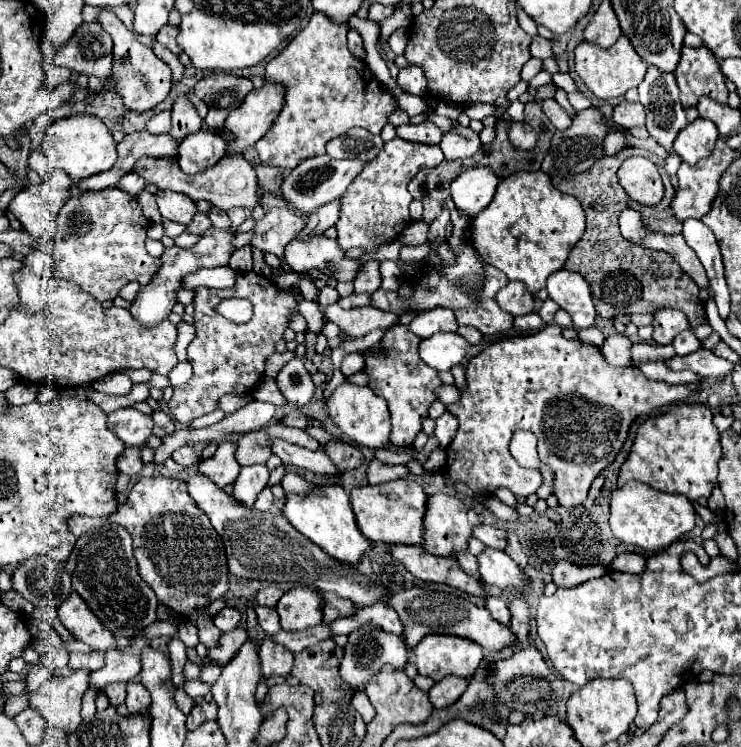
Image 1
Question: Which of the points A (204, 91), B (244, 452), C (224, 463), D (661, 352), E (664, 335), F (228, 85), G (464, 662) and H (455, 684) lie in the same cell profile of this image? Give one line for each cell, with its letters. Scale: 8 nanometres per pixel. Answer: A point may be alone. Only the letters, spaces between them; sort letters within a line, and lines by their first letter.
A F
B
C
D
E
G
H

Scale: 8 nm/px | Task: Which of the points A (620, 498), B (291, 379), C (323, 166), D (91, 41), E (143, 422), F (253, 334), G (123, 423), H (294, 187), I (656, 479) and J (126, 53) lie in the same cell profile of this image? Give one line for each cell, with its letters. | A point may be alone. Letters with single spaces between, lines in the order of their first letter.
A
B
C H
D
E G
F
I
J

